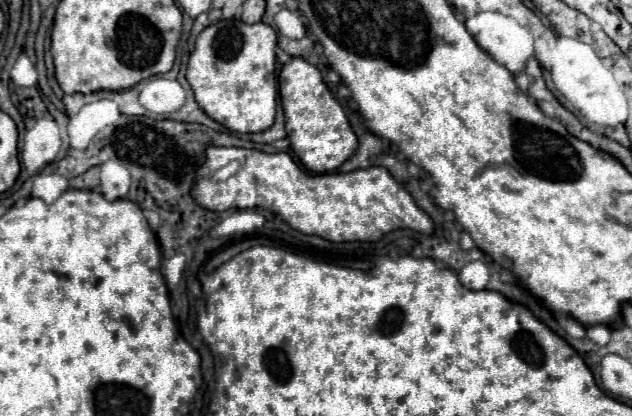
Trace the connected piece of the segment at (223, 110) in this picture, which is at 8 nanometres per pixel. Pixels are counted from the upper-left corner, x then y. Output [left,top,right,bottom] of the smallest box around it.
[186,20,276,132]

